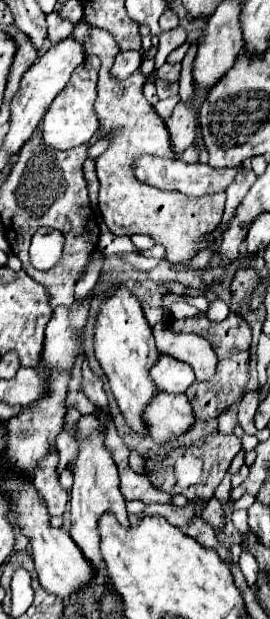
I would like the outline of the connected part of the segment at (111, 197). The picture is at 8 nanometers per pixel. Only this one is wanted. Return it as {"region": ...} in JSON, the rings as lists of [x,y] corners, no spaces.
{"region":[[[80,21],[74,27],[72,35],[86,43],[88,55],[98,55],[102,61],[102,75],[98,81],[98,97],[94,103],[94,111],[102,125],[102,135],[110,133],[112,129],[118,129],[118,133],[112,139],[112,145],[106,153],[102,153],[96,159],[96,173],[100,179],[100,193],[98,193],[98,209],[102,213],[104,223],[114,235],[150,235],[156,243],[166,247],[166,259],[170,263],[186,263],[190,261],[202,247],[204,233],[210,233],[218,227],[224,211],[226,195],[214,195],[210,199],[190,199],[182,195],[180,191],[162,191],[158,187],[138,183],[134,175],[134,163],[140,155],[156,155],[166,159],[180,159],[184,163],[198,163],[200,149],[192,143],[186,151],[176,153],[172,149],[170,133],[164,125],[164,121],[158,117],[154,107],[144,99],[143,85],[145,76],[137,69],[131,77],[116,81],[110,75],[110,67],[114,63],[114,57],[118,55],[118,43],[108,31],[102,31],[98,27],[90,27],[86,21]]]}

